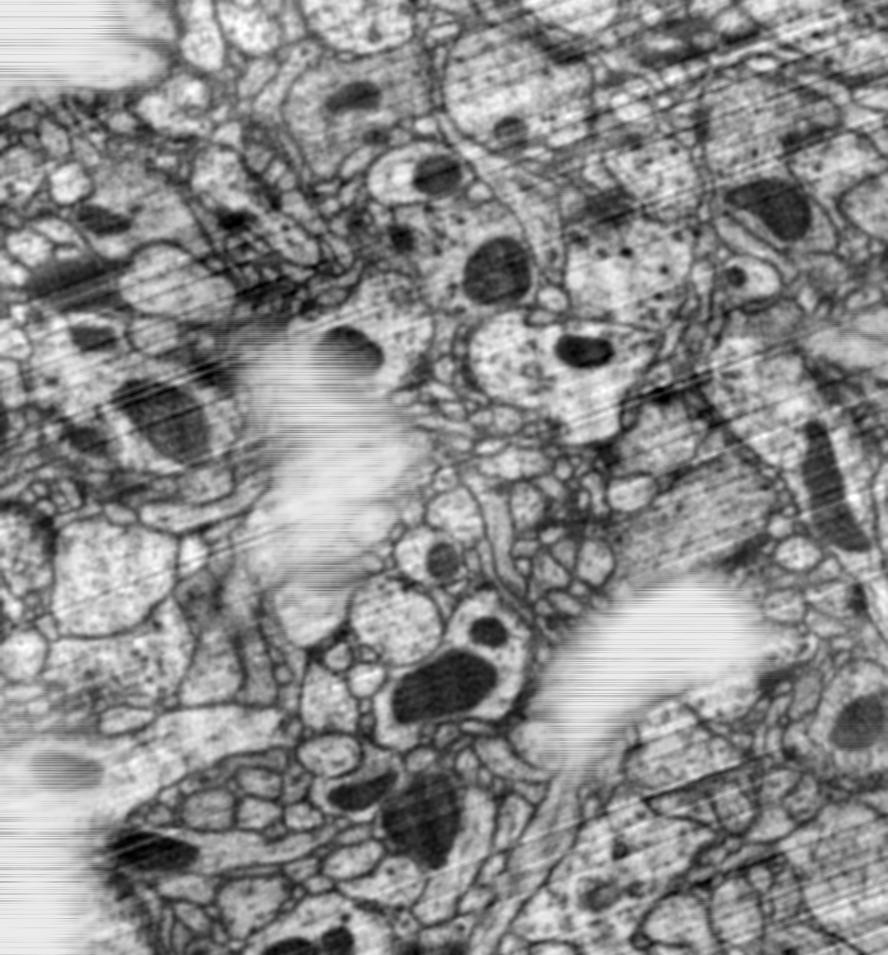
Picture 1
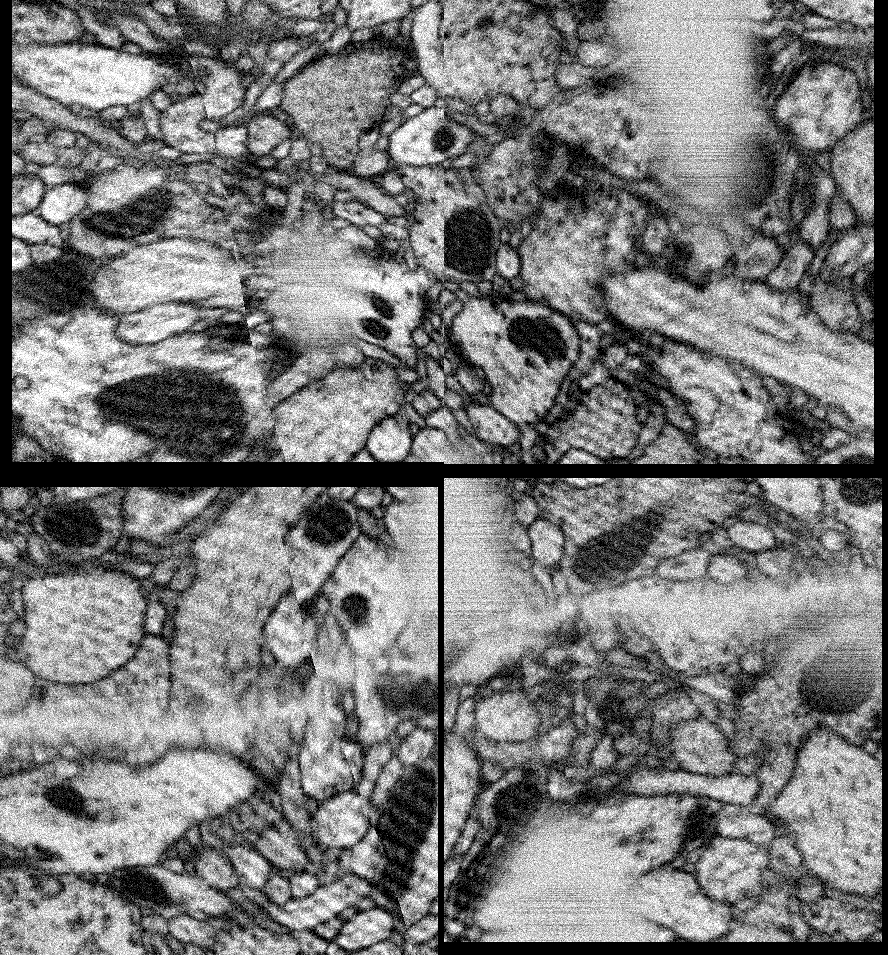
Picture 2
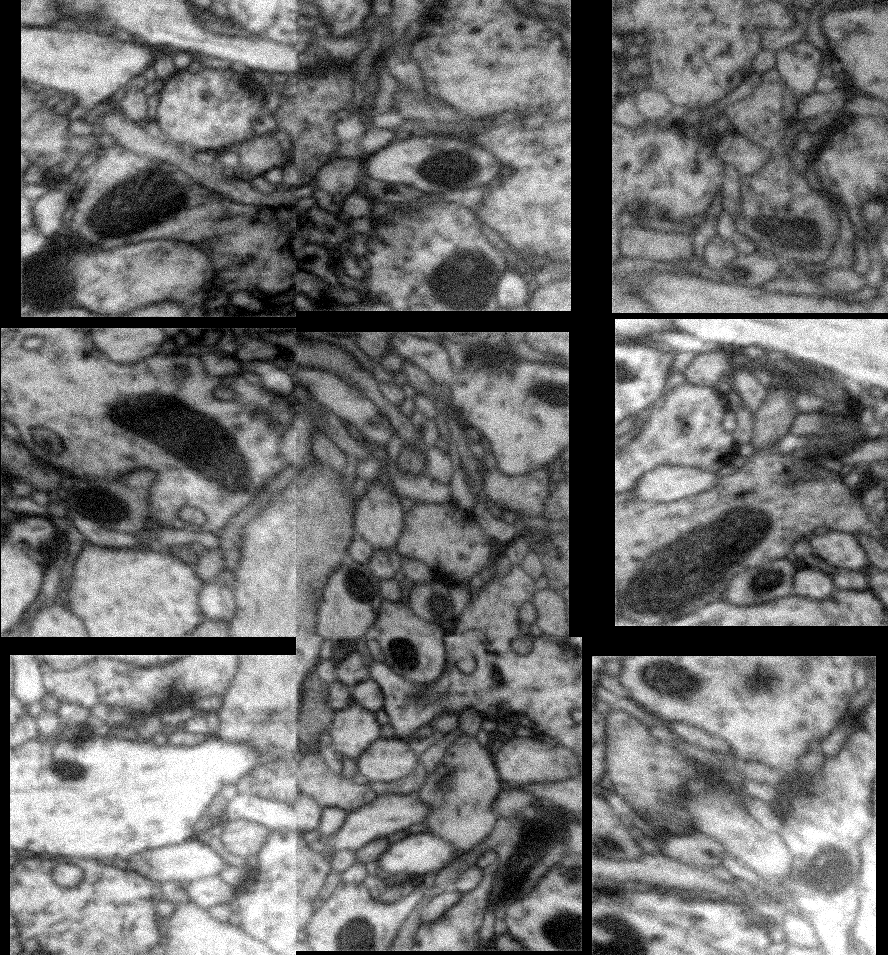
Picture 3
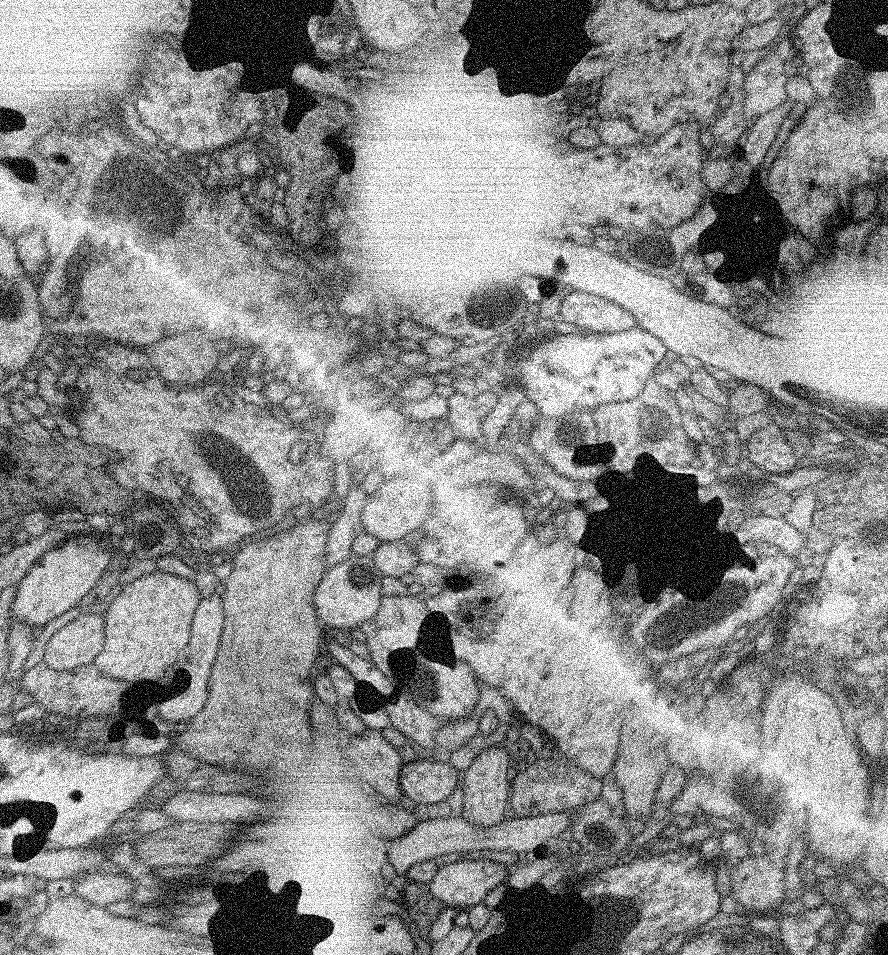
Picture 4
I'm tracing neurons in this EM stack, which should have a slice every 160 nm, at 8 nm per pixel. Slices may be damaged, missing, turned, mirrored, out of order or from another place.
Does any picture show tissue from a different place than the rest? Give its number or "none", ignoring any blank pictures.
none

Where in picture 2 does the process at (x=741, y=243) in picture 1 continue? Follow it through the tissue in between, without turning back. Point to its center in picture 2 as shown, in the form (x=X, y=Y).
(x=751, y=258)

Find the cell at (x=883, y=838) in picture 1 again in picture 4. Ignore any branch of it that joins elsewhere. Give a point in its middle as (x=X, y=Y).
(x=815, y=782)

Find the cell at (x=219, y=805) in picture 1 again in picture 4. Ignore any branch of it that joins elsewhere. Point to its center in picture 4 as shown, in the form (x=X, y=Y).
(x=183, y=845)

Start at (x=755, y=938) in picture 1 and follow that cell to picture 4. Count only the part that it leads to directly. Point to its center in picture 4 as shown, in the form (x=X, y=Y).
(x=760, y=886)

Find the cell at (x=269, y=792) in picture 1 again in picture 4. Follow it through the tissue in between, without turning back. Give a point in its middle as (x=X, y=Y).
(x=384, y=822)

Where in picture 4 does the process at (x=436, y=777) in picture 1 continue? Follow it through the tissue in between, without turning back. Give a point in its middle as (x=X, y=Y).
(x=485, y=792)

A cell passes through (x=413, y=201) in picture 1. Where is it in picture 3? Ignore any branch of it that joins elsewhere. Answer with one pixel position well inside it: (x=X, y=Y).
(x=435, y=164)

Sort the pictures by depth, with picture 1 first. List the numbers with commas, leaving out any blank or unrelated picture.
1, 2, 3, 4

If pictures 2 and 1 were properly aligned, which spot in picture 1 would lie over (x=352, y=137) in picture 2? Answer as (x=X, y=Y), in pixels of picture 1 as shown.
(x=342, y=168)

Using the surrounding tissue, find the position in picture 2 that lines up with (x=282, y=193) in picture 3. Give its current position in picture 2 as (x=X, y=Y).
(x=291, y=168)

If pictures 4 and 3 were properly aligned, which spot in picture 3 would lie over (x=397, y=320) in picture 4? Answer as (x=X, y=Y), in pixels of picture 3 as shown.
(x=373, y=289)

